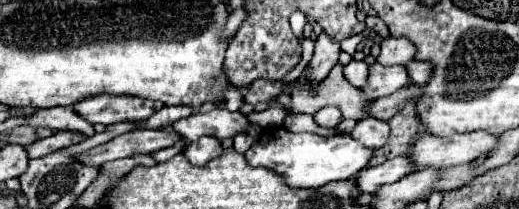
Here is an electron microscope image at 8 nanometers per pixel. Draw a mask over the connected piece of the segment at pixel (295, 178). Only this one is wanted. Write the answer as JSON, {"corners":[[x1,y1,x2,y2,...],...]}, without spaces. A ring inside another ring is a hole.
{"corners":[[283,127,265,129,259,141,245,153,245,159,251,167,265,167,279,175,285,175,287,185,291,187,323,187,331,181,343,181,355,177,365,169,375,151,363,147,351,135,331,135,323,137,317,133,291,133]]}

